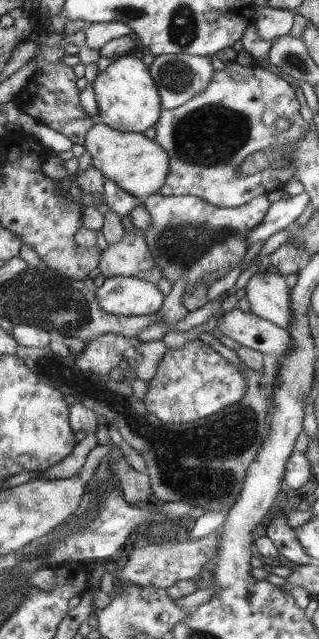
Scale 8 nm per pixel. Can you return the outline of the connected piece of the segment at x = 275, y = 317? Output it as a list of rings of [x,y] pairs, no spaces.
[[[258,272],[246,284],[244,299],[248,300],[256,316],[288,329],[294,322],[294,313],[290,307],[291,289],[286,279],[284,275]]]

